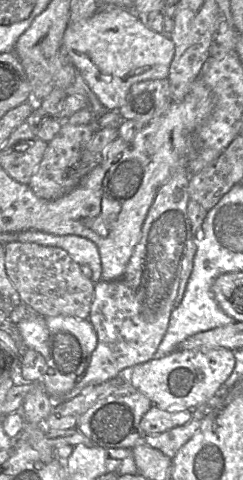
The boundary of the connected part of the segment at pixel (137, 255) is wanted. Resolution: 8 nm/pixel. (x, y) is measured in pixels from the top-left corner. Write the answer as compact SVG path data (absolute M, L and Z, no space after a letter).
M179 164L158 190L123 276L94 283L88 319L97 335L96 348L83 378L75 387L62 397L49 395L52 407L56 402L70 400L87 388L153 359L167 331L171 312L183 298L196 253L197 241L187 215L189 178L186 166Z

